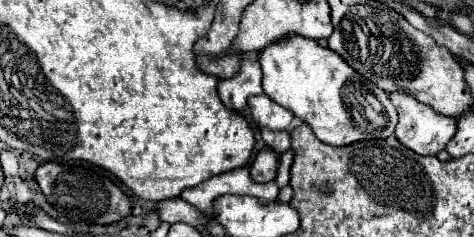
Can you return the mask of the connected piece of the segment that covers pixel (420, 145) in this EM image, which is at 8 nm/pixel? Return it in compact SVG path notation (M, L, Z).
M394 92L390 94L392 104L398 110L398 124L396 124L396 138L410 150L414 150L420 156L436 156L438 152L442 152L446 148L446 144L454 138L456 128L458 128L458 118L454 116L444 116L438 114L434 108L430 108L428 104L422 104L418 100L414 100L412 96L406 96L404 92Z

